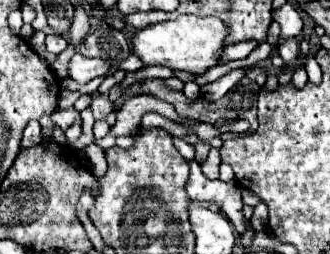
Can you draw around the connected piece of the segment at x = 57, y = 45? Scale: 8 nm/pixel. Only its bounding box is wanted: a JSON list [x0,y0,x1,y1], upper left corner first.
[45,36,67,54]

